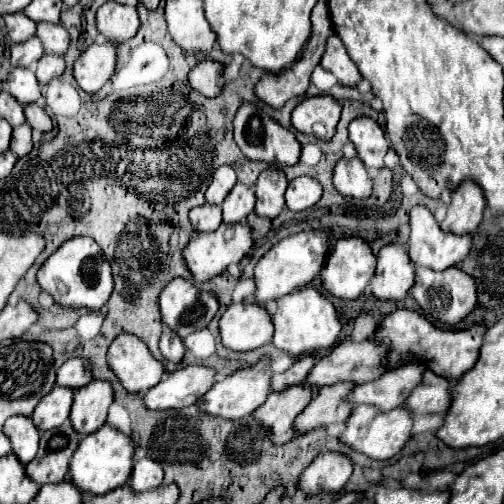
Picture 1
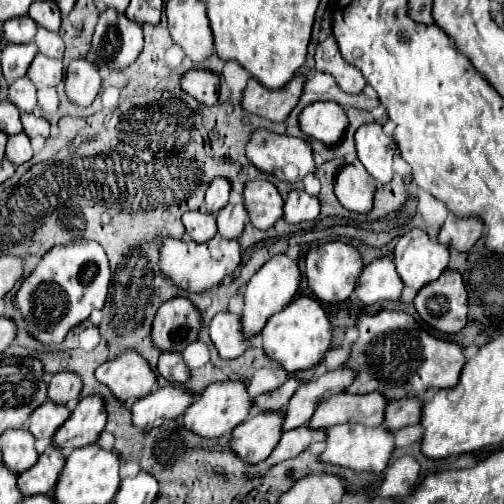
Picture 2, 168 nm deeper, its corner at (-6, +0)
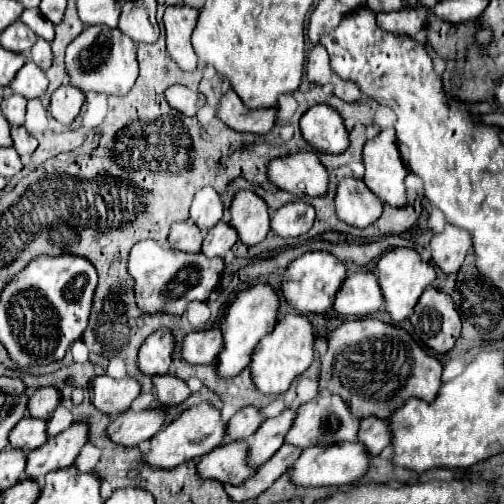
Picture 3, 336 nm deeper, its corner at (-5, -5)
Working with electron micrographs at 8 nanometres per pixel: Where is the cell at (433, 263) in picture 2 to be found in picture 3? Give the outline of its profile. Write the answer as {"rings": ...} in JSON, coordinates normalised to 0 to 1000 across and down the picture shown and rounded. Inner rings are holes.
{"rings":[[[784,490],[772,502],[764,502],[748,522],[748,542],[752,542],[752,565],[760,577],[760,589],[768,597],[768,617],[776,621],[784,641],[800,637],[804,629],[812,629],[819,621],[819,609],[831,597],[835,581],[867,550],[863,526],[855,526],[851,518],[839,518],[835,506],[812,490]]]}

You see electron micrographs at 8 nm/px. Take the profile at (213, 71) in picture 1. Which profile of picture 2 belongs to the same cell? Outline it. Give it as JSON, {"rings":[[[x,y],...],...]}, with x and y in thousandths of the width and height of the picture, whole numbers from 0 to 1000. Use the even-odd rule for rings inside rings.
{"rings":[[[377,139],[361,151],[361,183],[369,183],[373,190],[381,190],[393,206],[405,210],[425,210],[433,202],[433,151],[413,143],[413,139]]]}

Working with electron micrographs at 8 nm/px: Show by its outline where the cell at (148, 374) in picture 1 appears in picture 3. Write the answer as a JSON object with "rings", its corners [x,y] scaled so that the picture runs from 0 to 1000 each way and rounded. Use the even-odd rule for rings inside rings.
{"rings":[[[200,744],[185,748],[181,756],[181,796],[196,815],[212,823],[236,823],[252,815],[276,780],[280,764],[264,748],[224,752],[216,744]]]}

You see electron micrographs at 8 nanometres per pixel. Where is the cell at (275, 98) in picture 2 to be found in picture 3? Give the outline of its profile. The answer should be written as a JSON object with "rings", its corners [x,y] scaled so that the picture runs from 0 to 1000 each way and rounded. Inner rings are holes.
{"rings":[[[450,181],[435,204],[435,236],[466,260],[534,264],[550,240],[550,212],[542,216],[486,216],[486,204],[470,185]]]}

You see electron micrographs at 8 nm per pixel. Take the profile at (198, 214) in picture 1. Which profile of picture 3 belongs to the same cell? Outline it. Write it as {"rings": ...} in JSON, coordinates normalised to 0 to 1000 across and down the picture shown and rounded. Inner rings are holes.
{"rings":[[[359,438],[339,446],[339,462],[335,462],[339,490],[371,502],[395,502],[399,478],[403,478],[403,458],[391,454],[379,438]]]}

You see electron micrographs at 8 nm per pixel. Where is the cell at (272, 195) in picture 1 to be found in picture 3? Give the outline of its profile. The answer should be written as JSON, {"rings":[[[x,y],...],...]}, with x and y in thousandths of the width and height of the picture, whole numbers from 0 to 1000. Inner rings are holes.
{"rings":[[[474,375],[462,391],[454,419],[458,419],[454,446],[470,454],[474,474],[486,486],[510,486],[530,470],[534,462],[530,403],[502,379]]]}

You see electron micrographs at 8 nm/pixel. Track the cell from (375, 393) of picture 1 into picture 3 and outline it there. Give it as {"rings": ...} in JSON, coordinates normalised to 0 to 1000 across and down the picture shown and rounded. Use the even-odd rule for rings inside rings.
{"rings":[[[633,776],[625,792],[613,800],[593,804],[589,812],[589,831],[569,859],[565,875],[585,883],[585,887],[621,887],[621,883],[657,883],[657,879],[677,879],[677,875],[708,875],[708,851],[712,851],[716,827],[700,827],[700,815],[692,804],[677,796],[677,788],[653,780],[653,776]]]}

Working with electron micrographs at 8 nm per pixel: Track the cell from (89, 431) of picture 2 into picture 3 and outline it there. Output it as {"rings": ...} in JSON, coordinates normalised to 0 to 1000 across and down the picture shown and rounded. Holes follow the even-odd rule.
{"rings":[[[161,835],[141,839],[137,851],[101,867],[89,883],[73,887],[69,895],[58,895],[50,942],[81,958],[97,935],[145,923],[173,871],[177,871],[177,851],[169,851]]]}

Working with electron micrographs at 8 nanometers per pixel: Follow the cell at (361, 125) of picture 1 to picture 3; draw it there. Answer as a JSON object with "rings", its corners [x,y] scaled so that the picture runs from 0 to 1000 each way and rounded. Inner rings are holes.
{"rings":[[[764,256],[744,268],[720,292],[720,327],[724,327],[724,367],[760,399],[784,411],[808,407],[800,351],[808,347],[804,323],[796,319],[784,260]]]}

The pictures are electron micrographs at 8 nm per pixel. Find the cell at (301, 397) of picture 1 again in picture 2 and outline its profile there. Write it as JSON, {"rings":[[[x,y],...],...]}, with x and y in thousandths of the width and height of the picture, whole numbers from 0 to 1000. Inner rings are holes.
{"rings":[[[512,817],[456,857],[456,893],[492,921],[528,913],[560,865],[560,817]]]}

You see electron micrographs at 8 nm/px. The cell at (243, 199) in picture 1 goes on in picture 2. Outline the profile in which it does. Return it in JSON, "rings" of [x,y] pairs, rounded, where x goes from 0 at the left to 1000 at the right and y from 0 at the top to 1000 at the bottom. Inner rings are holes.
{"rings":[[[480,405],[468,409],[444,409],[433,425],[429,425],[429,452],[433,464],[448,476],[468,476],[480,456],[484,456],[484,440],[488,440],[488,417]]]}

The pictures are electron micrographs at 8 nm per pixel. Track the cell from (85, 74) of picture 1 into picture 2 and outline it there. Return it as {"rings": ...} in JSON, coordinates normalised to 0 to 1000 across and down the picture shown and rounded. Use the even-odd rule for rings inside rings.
{"rings":[[[143,119],[131,139],[127,183],[135,202],[155,214],[171,214],[183,206],[198,179],[198,151],[187,127],[175,119]]]}

